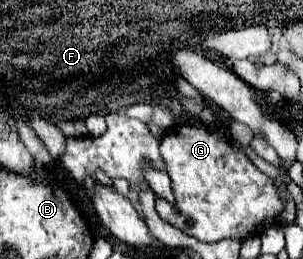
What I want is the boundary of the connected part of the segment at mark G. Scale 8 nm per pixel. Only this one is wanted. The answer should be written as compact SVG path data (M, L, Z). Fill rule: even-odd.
M181 127L171 131L161 141L161 157L167 165L167 173L171 175L171 187L175 193L175 203L169 205L165 199L155 199L155 209L163 221L181 229L183 233L203 241L203 243L217 243L221 239L235 239L243 241L255 235L261 235L271 223L279 221L279 213L283 211L283 203L277 195L273 181L261 173L241 151L233 151L233 147L217 137L217 129L211 127ZM187 221L193 221L189 225Z

